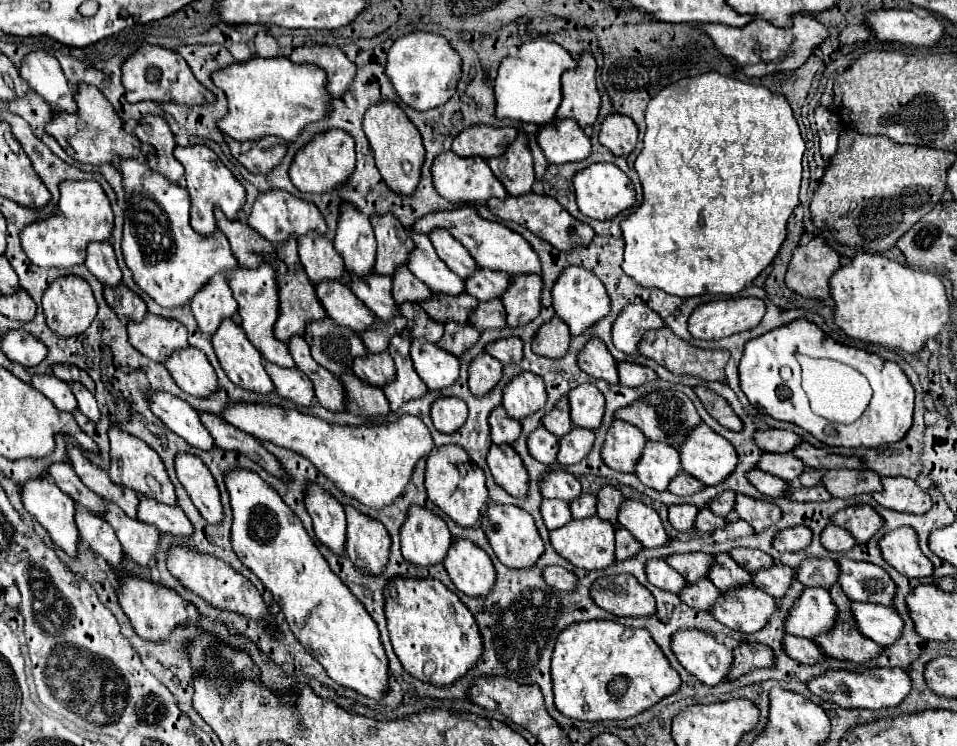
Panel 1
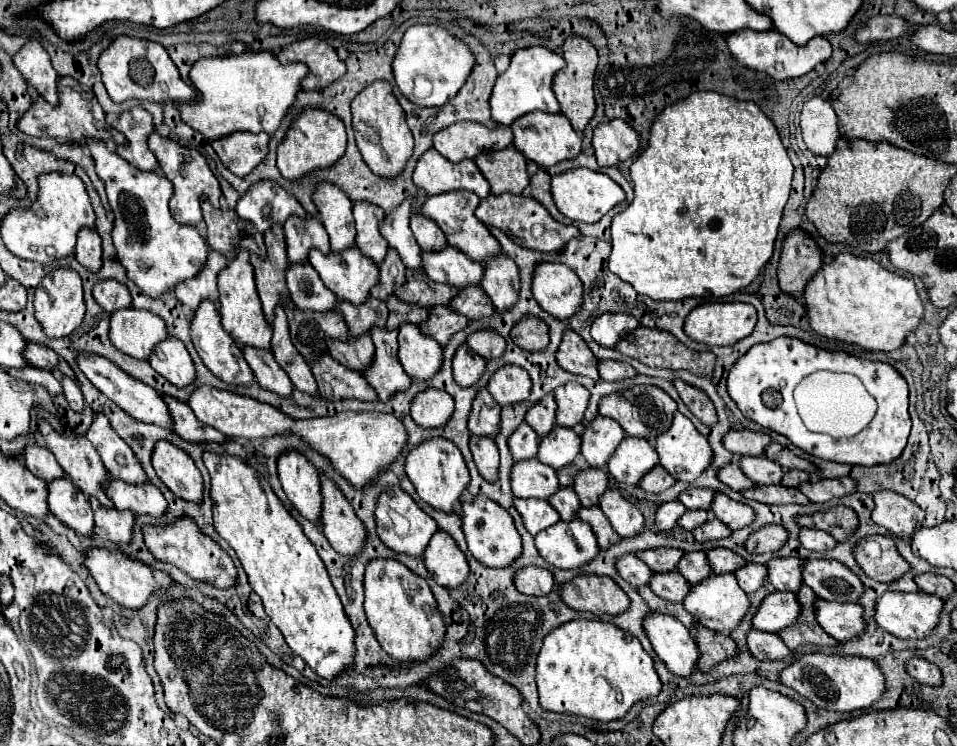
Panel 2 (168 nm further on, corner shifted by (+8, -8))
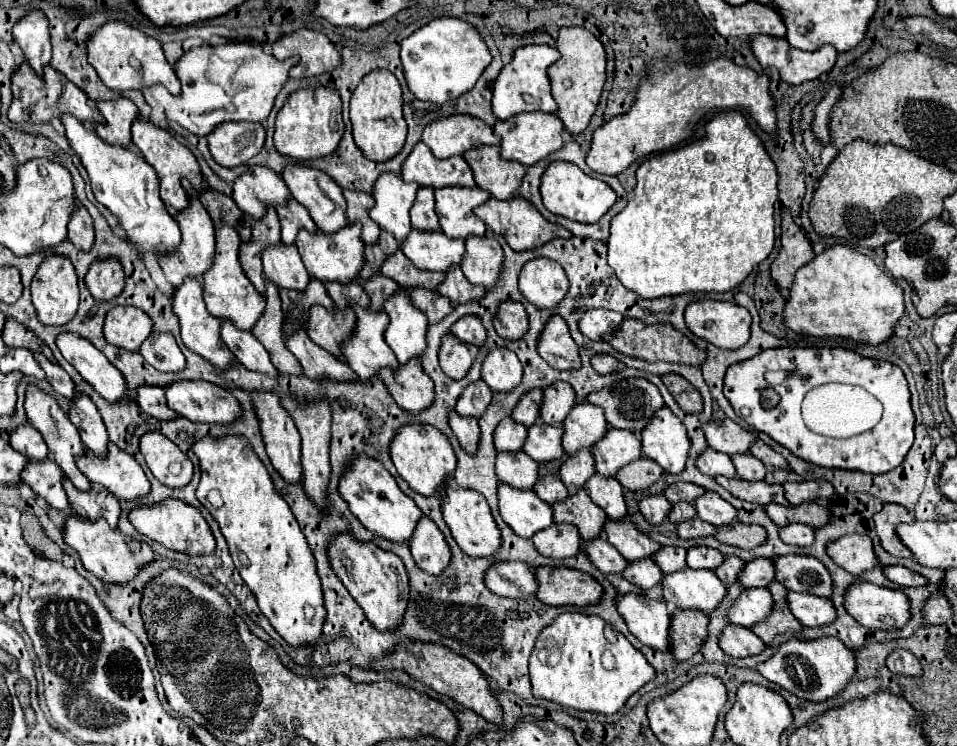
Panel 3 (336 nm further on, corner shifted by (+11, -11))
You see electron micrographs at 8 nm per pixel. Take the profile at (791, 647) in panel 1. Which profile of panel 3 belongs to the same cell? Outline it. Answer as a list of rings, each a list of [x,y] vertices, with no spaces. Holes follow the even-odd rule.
[[[726,625],[718,637],[720,649],[732,657],[748,657],[760,653],[766,645],[756,637],[748,627],[742,625]]]

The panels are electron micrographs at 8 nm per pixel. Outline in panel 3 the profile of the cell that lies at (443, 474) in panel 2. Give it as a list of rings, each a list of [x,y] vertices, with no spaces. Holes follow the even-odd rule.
[[[412,421],[412,425],[406,423],[400,429],[396,429],[390,443],[390,457],[396,465],[396,471],[410,485],[410,489],[422,495],[432,495],[442,485],[444,477],[448,473],[454,473],[456,469],[456,455],[452,451],[448,437],[426,423]]]

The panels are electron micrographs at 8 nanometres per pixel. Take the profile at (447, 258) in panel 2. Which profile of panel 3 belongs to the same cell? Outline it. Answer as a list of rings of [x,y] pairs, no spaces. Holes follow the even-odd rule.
[[[412,227],[400,249],[418,269],[444,273],[448,267],[460,263],[464,239],[450,239],[442,231],[420,231]]]

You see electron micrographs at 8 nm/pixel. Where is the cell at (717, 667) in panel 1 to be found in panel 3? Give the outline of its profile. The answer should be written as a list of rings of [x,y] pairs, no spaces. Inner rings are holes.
[[[624,593],[616,597],[616,609],[630,633],[638,637],[644,645],[660,651],[670,651],[668,629],[670,629],[670,613],[664,601],[654,601],[646,597],[646,593]]]

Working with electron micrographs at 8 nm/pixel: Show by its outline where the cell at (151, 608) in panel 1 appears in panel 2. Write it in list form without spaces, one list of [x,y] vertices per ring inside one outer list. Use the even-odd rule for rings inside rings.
[[[93,548],[91,552],[87,552],[85,566],[89,568],[91,576],[95,578],[99,590],[123,608],[139,610],[147,604],[147,600],[155,594],[155,590],[169,590],[171,588],[171,578],[165,572],[153,570],[153,568],[145,566],[143,562],[133,560],[121,552],[109,552],[103,548]]]

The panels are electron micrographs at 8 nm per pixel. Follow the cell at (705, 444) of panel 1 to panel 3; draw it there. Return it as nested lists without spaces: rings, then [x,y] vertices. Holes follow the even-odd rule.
[[[658,409],[642,429],[642,451],[666,473],[680,473],[688,457],[688,435],[680,419],[668,409]]]

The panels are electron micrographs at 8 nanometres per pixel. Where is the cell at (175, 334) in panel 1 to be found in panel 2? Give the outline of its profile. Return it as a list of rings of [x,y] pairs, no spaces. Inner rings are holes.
[[[123,308],[111,314],[111,342],[123,354],[149,360],[155,346],[169,338],[163,318],[137,308]]]

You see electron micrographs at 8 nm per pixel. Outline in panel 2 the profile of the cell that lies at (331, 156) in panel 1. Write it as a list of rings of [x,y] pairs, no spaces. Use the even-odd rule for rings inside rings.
[[[307,110],[291,124],[287,138],[279,144],[277,168],[285,180],[299,182],[303,176],[315,170],[331,168],[345,154],[345,150],[347,150],[347,136],[343,122],[323,110]]]

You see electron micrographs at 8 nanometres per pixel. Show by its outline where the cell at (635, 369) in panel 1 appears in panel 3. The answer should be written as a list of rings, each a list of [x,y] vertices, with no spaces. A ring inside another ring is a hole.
[[[604,353],[594,355],[594,357],[590,359],[590,363],[592,363],[592,367],[594,367],[600,375],[614,373],[614,371],[622,371],[622,369],[624,369],[624,365],[622,365],[616,357],[612,357],[612,355],[604,355]]]

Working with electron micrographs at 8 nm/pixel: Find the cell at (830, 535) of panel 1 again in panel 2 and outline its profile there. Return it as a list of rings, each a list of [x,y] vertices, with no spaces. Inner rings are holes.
[[[803,528],[799,532],[799,542],[807,548],[807,550],[815,550],[815,552],[827,552],[833,550],[837,540],[831,538],[831,534],[823,532],[823,530],[815,530],[815,528]]]

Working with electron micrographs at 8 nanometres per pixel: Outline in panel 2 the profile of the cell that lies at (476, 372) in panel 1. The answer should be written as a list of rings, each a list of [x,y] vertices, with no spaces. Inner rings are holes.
[[[463,344],[453,358],[453,378],[461,388],[471,388],[479,382],[485,372],[485,360],[479,354],[471,352],[467,344]]]

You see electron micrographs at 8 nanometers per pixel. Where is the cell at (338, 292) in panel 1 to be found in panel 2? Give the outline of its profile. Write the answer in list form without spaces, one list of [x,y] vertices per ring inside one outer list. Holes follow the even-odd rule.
[[[311,264],[307,266],[291,266],[287,270],[287,288],[293,304],[299,310],[313,310],[313,312],[331,312],[339,308],[339,298],[327,290],[313,270]]]

